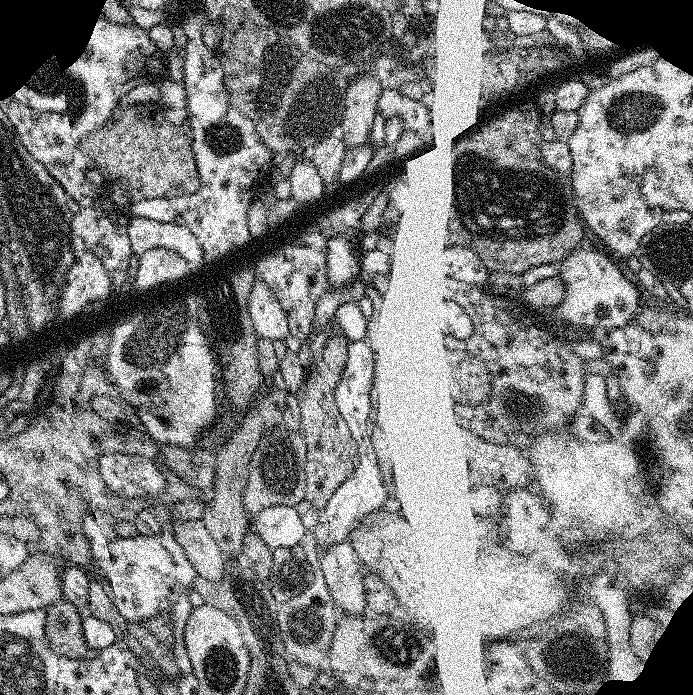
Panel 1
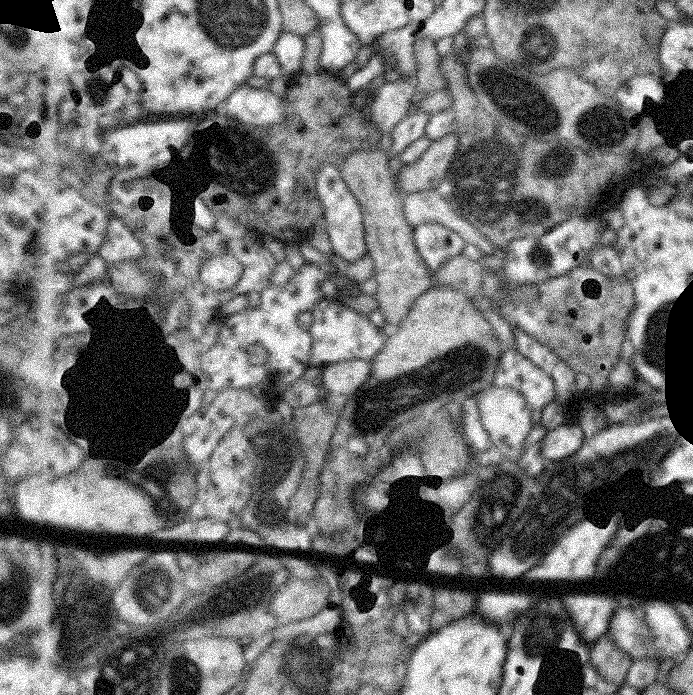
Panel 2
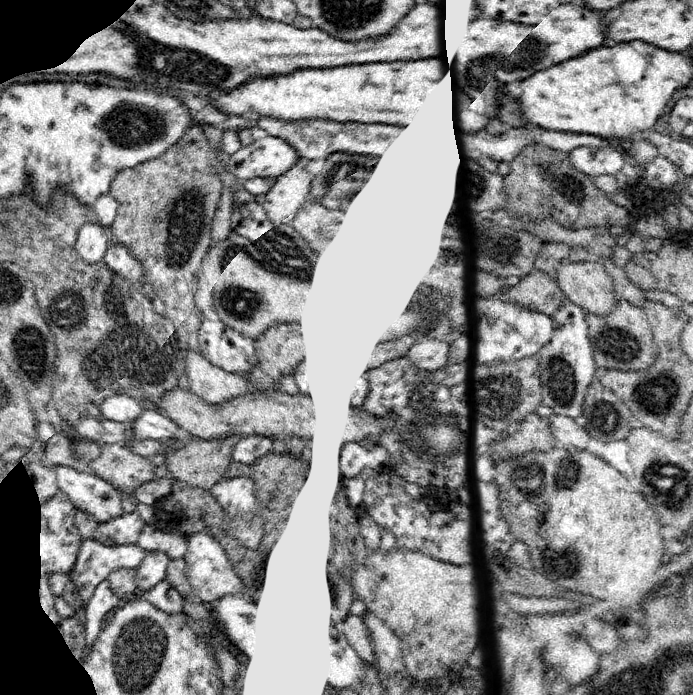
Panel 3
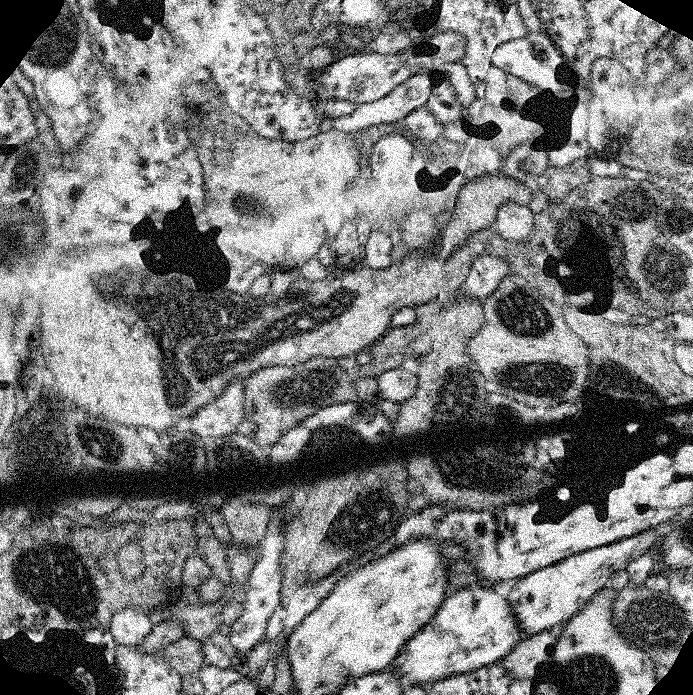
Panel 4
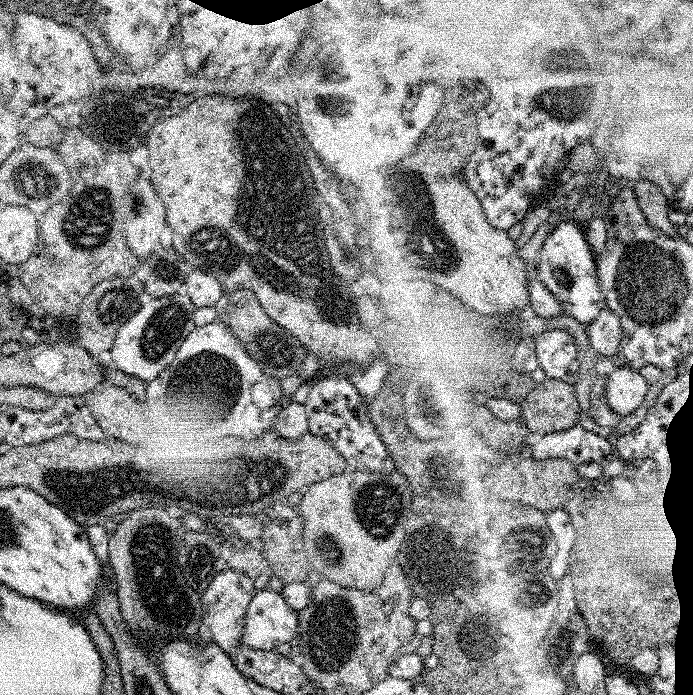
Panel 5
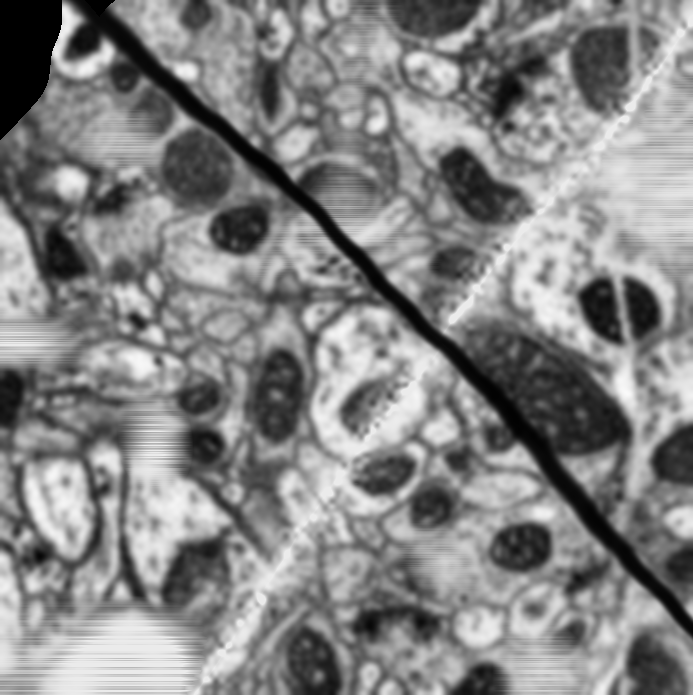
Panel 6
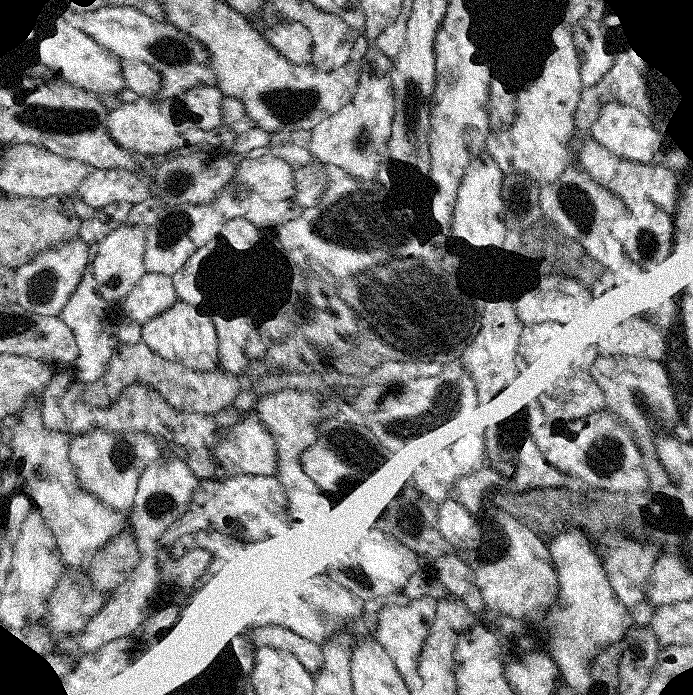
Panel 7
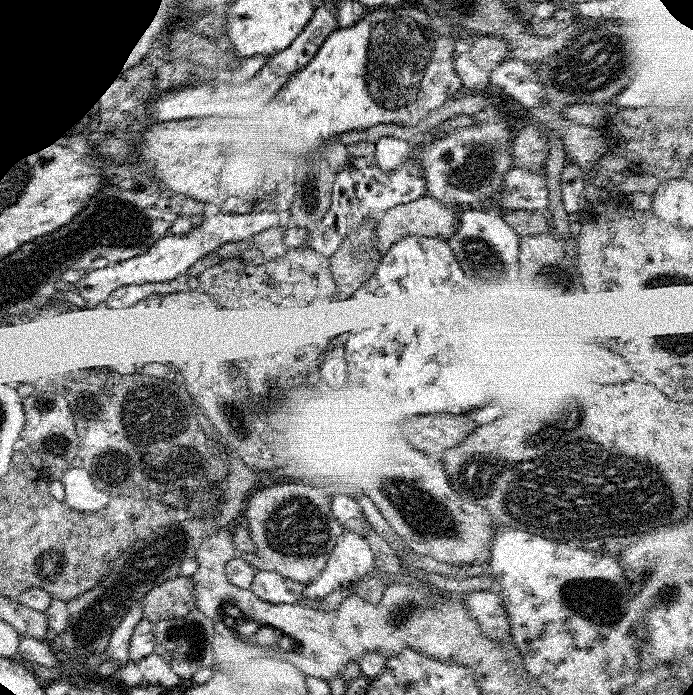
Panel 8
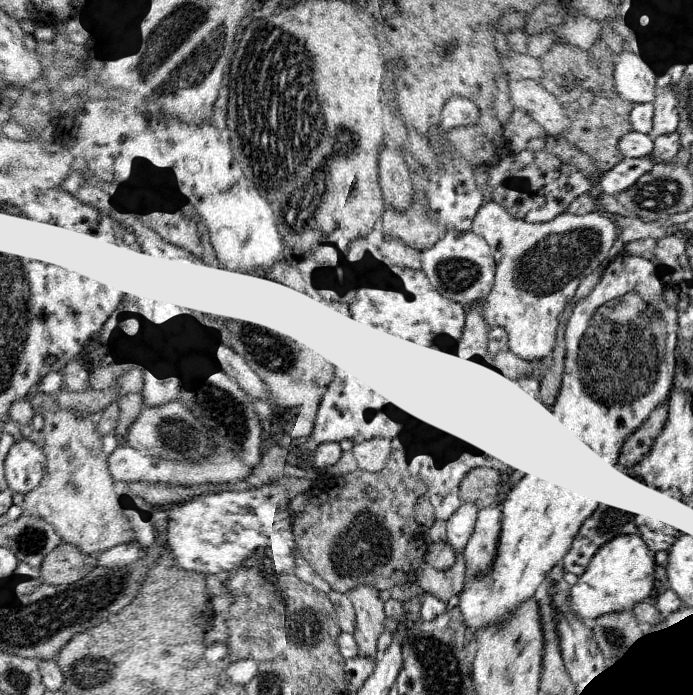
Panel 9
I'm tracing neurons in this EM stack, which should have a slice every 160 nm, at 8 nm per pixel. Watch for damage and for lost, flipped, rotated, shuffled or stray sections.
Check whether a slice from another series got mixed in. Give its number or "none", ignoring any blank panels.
7

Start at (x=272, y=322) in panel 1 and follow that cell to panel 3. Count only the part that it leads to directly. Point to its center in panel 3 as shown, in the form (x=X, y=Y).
(x=430, y=355)

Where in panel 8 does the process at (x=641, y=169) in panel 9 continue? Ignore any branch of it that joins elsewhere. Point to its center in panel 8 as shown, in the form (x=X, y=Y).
(x=640, y=88)

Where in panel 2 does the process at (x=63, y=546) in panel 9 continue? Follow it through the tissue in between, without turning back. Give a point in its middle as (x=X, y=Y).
(x=401, y=274)

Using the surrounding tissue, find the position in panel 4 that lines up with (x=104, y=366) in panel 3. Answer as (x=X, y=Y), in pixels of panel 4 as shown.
(x=606, y=231)

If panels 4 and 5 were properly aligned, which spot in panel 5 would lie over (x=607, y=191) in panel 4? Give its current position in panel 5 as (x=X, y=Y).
(x=532, y=513)

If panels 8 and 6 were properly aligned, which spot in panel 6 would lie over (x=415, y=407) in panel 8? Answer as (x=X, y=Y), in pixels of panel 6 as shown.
(x=400, y=325)

